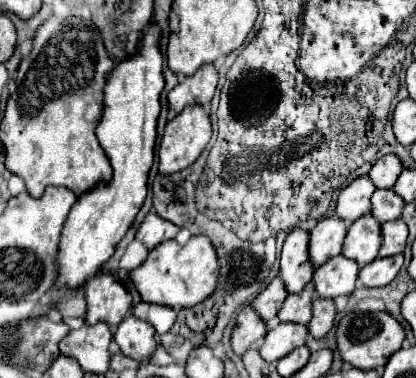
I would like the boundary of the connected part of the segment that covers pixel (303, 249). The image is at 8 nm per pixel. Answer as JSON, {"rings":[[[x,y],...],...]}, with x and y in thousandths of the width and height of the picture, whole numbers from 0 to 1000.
{"rings":[[[709,603],[675,661],[675,741],[695,778],[724,772],[738,746],[748,746],[757,709],[743,693],[743,619]]]}

